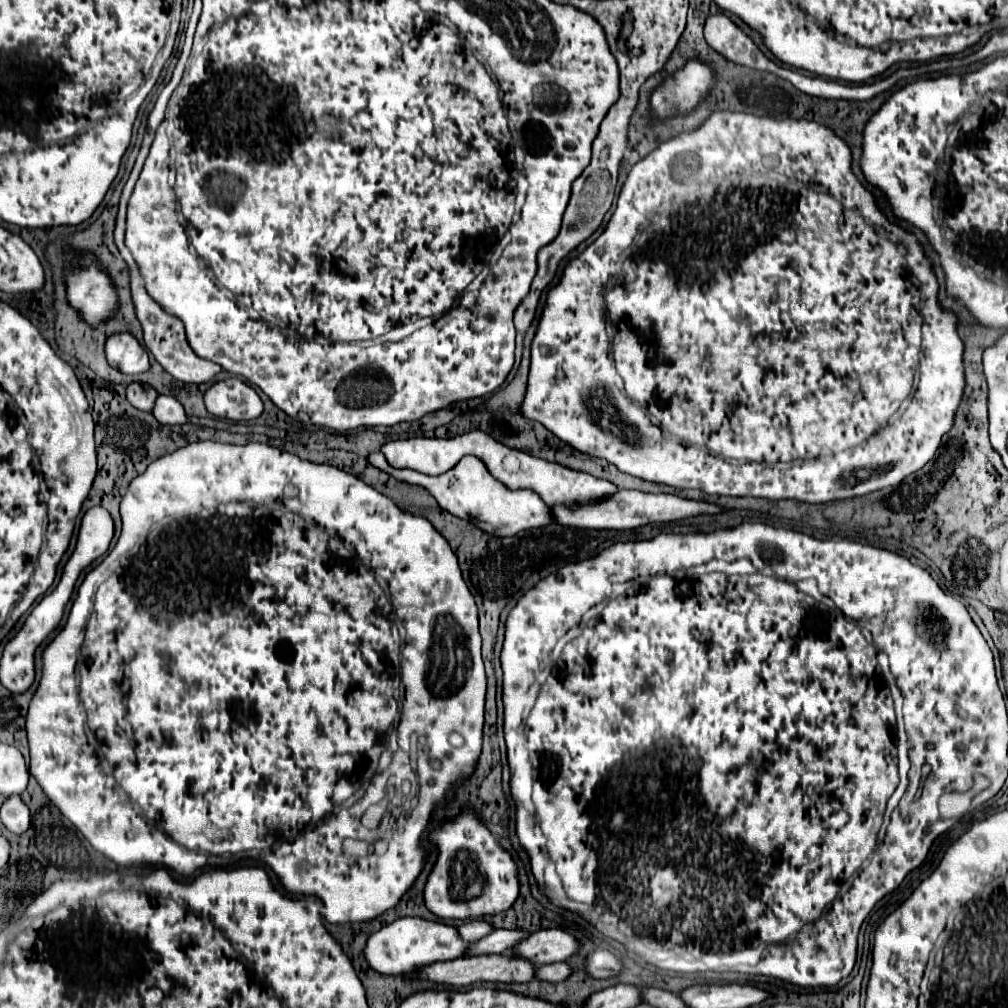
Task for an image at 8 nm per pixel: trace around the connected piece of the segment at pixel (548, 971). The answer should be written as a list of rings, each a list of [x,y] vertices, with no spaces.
[[[554,962],[554,964],[544,964],[538,968],[538,980],[548,980],[548,982],[562,982],[572,974],[572,968],[566,962]]]

